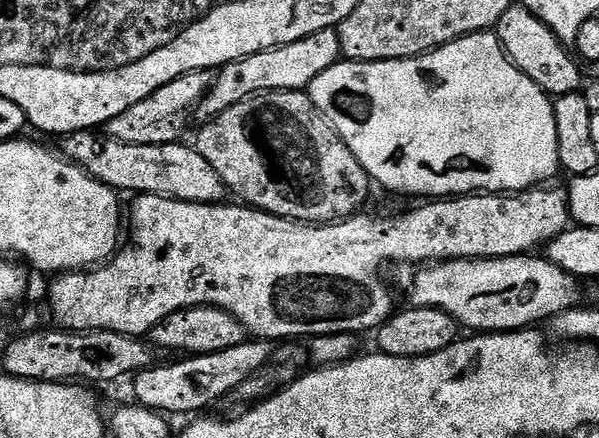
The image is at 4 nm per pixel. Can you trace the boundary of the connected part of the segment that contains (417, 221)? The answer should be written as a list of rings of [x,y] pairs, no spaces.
[[[544,184],[529,190],[520,190],[514,194],[468,194],[456,196],[450,200],[431,200],[426,204],[419,204],[416,210],[403,214],[400,218],[363,218],[352,216],[330,224],[308,224],[292,222],[290,218],[279,218],[276,214],[267,214],[263,210],[254,209],[246,204],[193,204],[185,200],[173,200],[165,196],[140,194],[131,206],[131,246],[124,245],[115,257],[98,268],[72,270],[60,274],[54,279],[51,291],[47,294],[47,302],[51,305],[51,314],[55,317],[54,325],[64,330],[108,330],[121,332],[134,338],[150,335],[151,330],[165,316],[173,316],[173,312],[181,312],[185,308],[194,306],[216,306],[229,312],[246,328],[248,335],[259,340],[271,338],[287,338],[283,340],[299,340],[295,338],[320,338],[323,334],[354,334],[362,336],[366,330],[378,331],[379,327],[391,317],[391,290],[383,283],[379,273],[386,262],[419,262],[415,264],[438,264],[444,260],[457,258],[508,258],[514,254],[531,254],[538,248],[546,247],[557,236],[561,236],[572,225],[571,204],[566,189],[550,190],[550,185]]]

